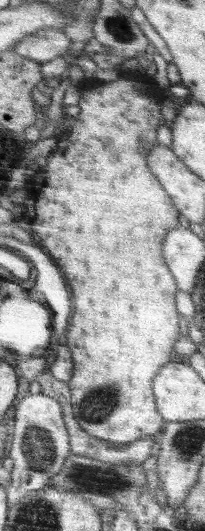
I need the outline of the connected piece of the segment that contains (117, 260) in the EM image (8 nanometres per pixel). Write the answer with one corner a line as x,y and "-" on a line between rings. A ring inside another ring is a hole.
130,73
128,75
130,77
119,78
112,82
102,82
97,89
91,89
91,93
85,92
80,97
78,101
79,114
72,117
71,127
57,138
57,146
48,157
47,165
28,179
29,185
26,184
26,187
29,187
29,189
26,188
28,199
23,203
22,212
23,220
30,222
33,231
39,235
41,243
45,245
49,255
53,257
53,261
63,269
67,283
69,283
69,289
71,289
73,315
71,315
71,325
67,331
67,339
63,339
63,341
67,341
65,345
69,348
74,363
72,379
68,382
72,393
74,418
82,430
116,446
130,444
149,435
158,436
160,434
165,419
155,409
156,401
153,391
151,391
151,385
153,377
161,371
161,367
165,363
175,361
175,342
178,337
183,337
183,315
175,309
177,283
173,281
169,265
167,265
166,260
163,261
165,257
161,255
163,248
161,245
163,245
165,235
179,224
177,223
179,213
177,213
174,202
171,203
173,198
163,191
161,183
149,171
147,161
145,161
145,153
149,147
159,145
157,127
167,125
167,101
159,101
159,87
153,83
151,77
147,77
146,73

